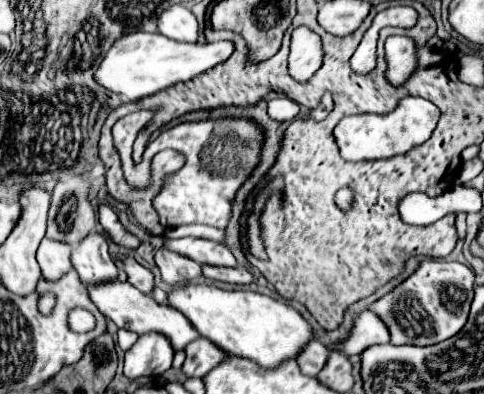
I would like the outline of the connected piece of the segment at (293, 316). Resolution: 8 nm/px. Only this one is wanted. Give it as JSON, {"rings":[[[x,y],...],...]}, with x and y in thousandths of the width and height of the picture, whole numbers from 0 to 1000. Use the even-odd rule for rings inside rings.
{"rings":[[[380,723],[360,734],[347,749],[347,774],[360,774],[368,789],[376,789],[384,805],[393,805],[397,825],[409,835],[409,845],[434,865],[442,865],[446,876],[459,876],[459,886],[467,886],[479,901],[492,906],[508,906],[529,916],[533,926],[541,926],[545,937],[570,937],[574,926],[583,926],[595,911],[616,911],[616,901],[624,896],[624,886],[649,860],[649,840],[645,825],[620,799],[620,789],[612,789],[603,774],[525,744],[525,739],[463,739],[450,734],[442,723]]]}

